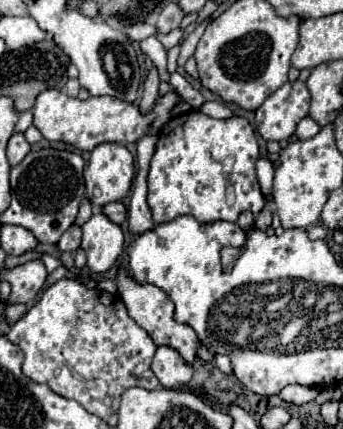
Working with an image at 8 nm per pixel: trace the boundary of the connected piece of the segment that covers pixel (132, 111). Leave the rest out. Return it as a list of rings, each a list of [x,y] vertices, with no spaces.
[[[57,89],[43,91],[33,107],[33,125],[41,131],[41,135],[49,141],[63,141],[73,145],[81,151],[91,151],[101,143],[135,143],[145,135],[157,135],[159,129],[173,117],[173,107],[181,103],[181,95],[177,91],[167,91],[165,95],[157,97],[151,111],[145,115],[139,109],[139,103],[119,101],[115,97],[89,97],[85,101],[73,99]]]

